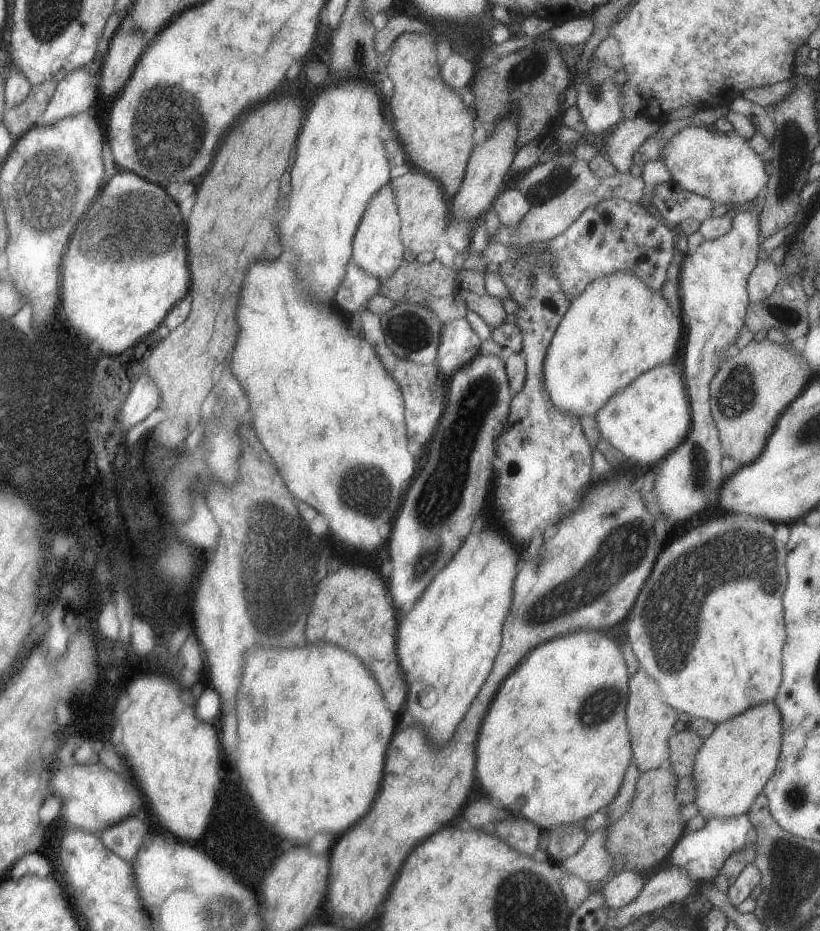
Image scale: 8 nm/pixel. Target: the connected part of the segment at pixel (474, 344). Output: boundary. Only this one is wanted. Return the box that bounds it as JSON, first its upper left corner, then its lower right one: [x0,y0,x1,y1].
[434,318,480,380]

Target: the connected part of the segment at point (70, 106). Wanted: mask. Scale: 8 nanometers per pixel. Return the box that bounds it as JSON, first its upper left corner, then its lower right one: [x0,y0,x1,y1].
[42,68,100,125]

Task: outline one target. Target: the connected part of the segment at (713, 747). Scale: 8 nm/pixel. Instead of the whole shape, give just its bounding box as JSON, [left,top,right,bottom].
[693,700,782,820]

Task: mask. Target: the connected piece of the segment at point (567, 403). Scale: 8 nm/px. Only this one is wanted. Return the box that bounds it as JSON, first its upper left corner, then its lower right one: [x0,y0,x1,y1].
[543,271,682,420]

